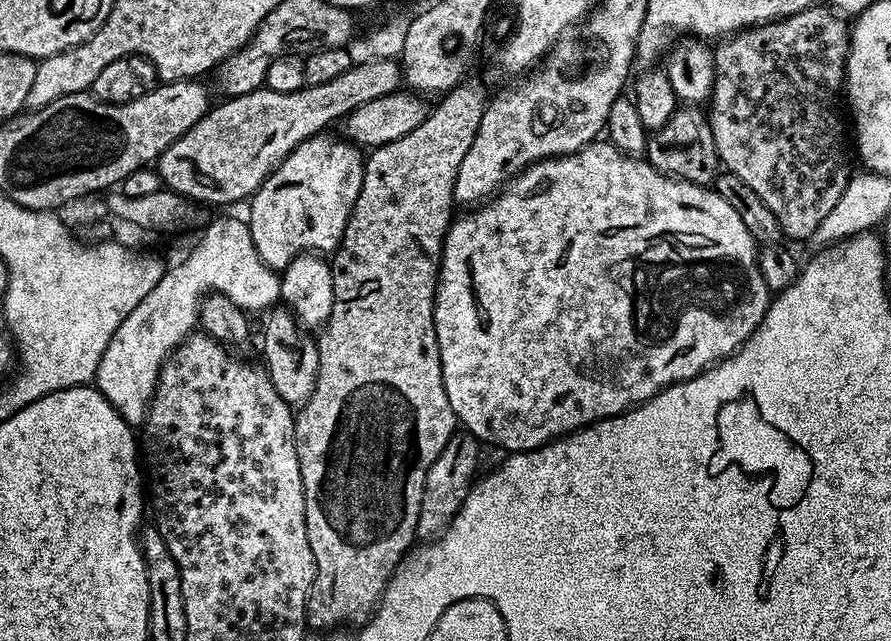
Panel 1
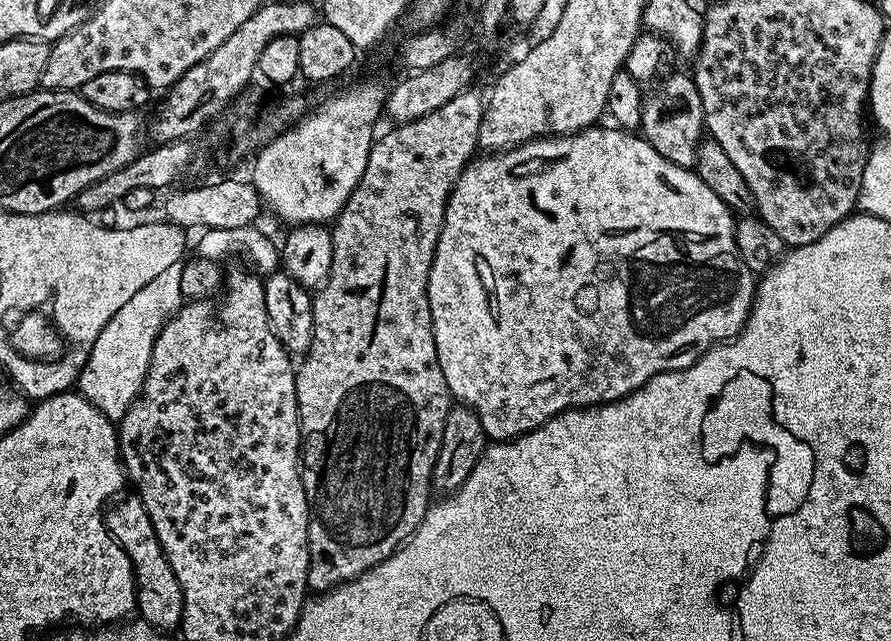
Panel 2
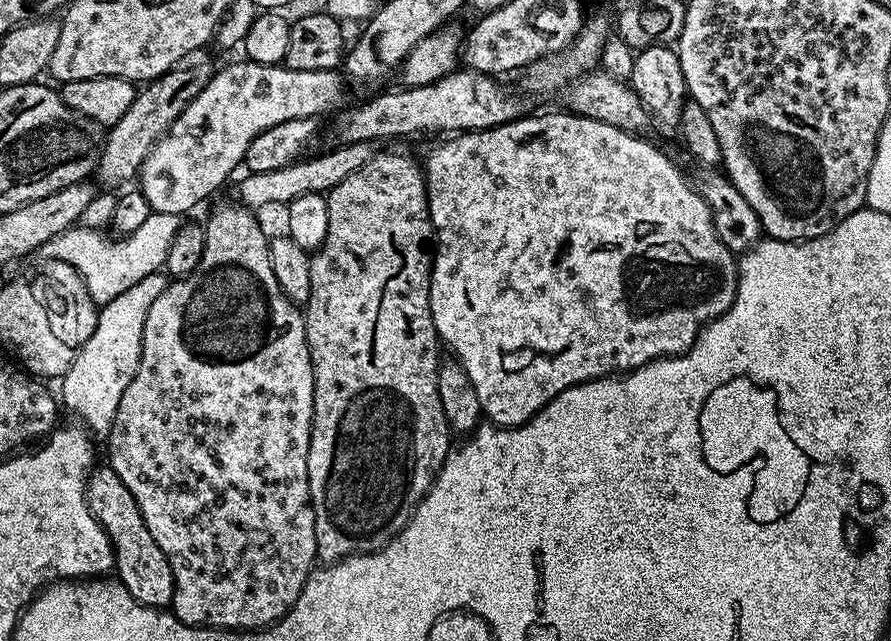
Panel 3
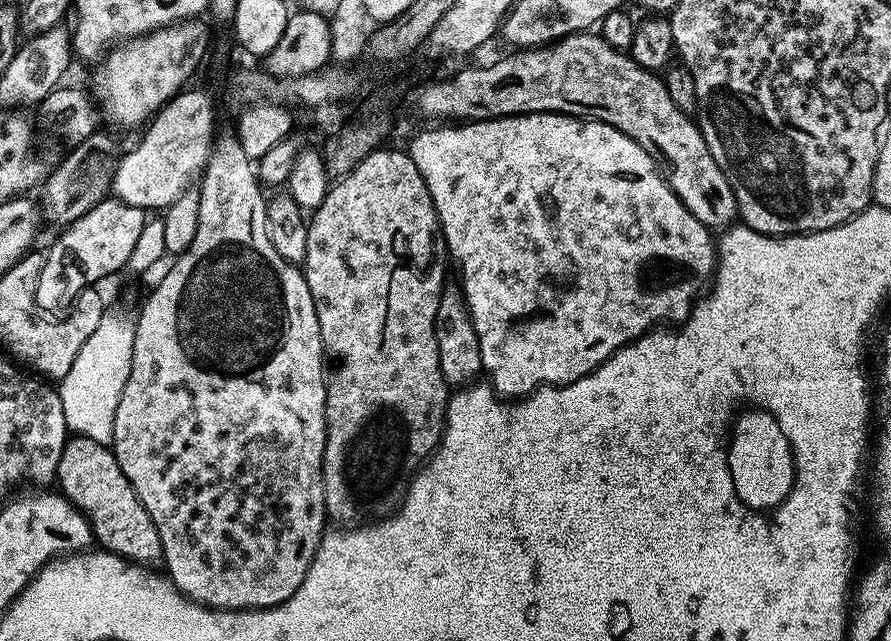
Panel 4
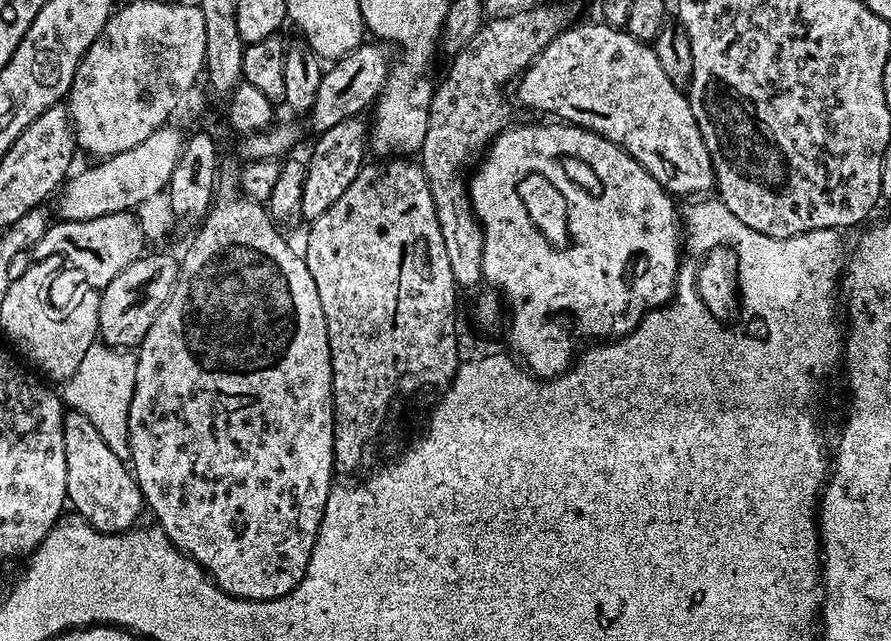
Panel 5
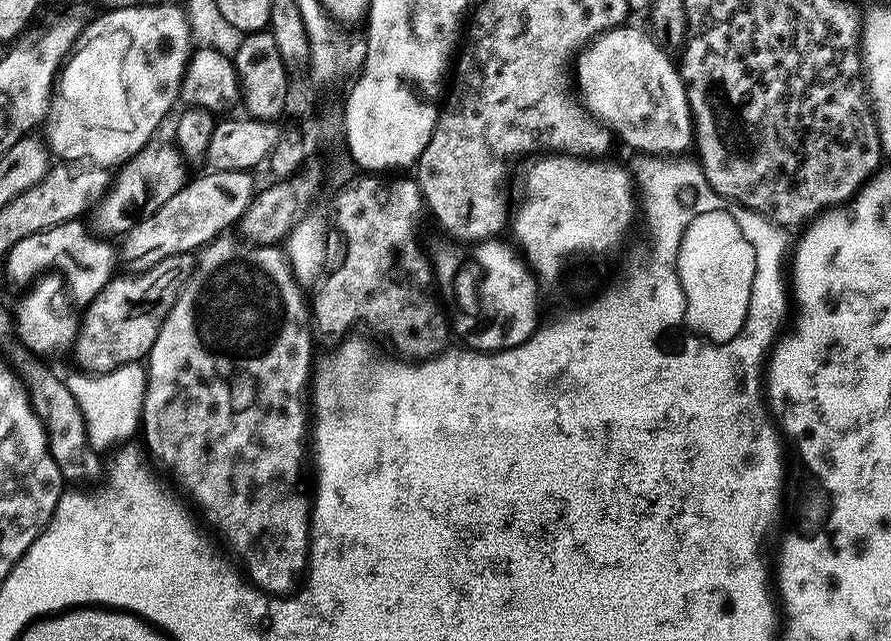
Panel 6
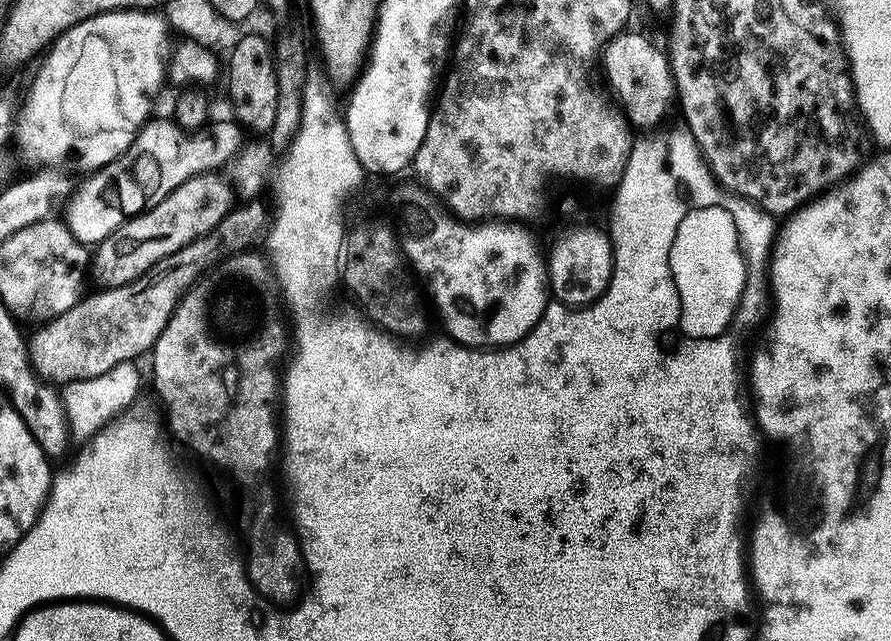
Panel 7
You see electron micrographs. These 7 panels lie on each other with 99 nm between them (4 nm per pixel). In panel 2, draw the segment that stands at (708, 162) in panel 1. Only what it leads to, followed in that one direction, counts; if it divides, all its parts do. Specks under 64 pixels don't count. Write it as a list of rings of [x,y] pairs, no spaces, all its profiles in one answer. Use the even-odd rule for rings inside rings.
[[[676,72],[664,78],[652,88],[657,87],[652,93],[643,97],[639,131],[662,158],[674,162],[674,166],[695,169],[698,146],[706,136],[702,94],[698,94],[698,86],[691,75]]]

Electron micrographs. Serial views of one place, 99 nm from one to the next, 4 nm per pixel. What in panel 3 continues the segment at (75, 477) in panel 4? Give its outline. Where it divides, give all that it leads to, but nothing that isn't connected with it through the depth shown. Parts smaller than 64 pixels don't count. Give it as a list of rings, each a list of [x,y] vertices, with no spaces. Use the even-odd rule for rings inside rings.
[[[110,466],[103,467],[100,470],[98,468],[89,477],[85,496],[88,509],[103,527],[112,544],[117,579],[140,604],[165,609],[171,605],[176,589],[170,562],[147,529],[141,508],[134,501],[133,494],[127,490],[125,483],[114,474]]]

